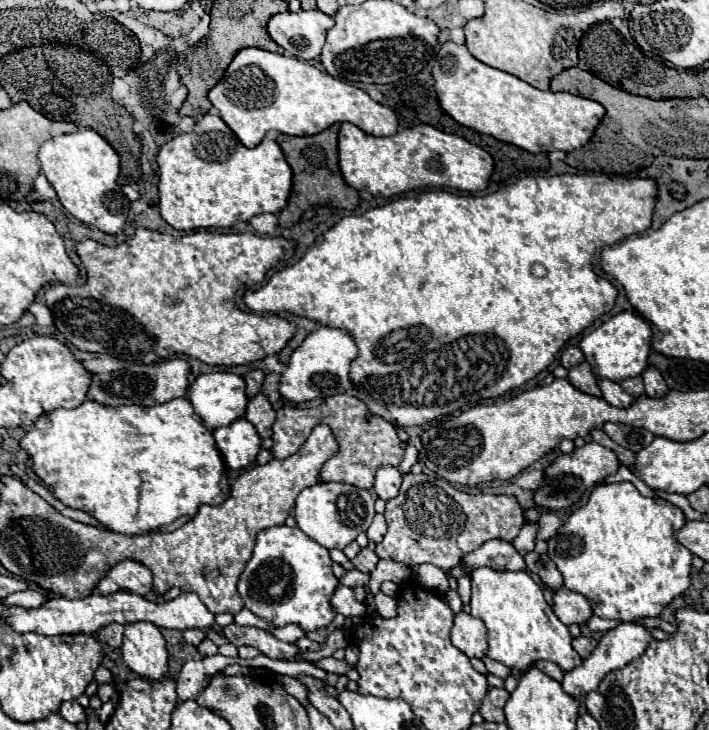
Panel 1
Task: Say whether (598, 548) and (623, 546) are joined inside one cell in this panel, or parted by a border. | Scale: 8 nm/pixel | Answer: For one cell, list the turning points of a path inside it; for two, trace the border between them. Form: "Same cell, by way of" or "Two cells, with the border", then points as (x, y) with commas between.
Same cell, by way of (611, 542)

